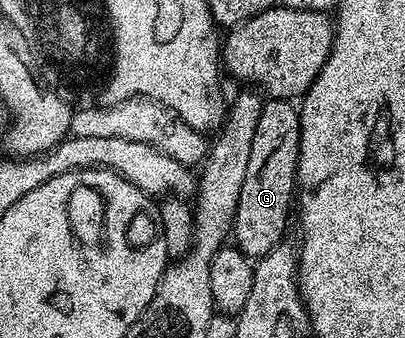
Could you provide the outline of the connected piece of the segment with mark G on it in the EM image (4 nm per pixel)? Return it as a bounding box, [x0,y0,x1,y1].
[233,98,299,260]

